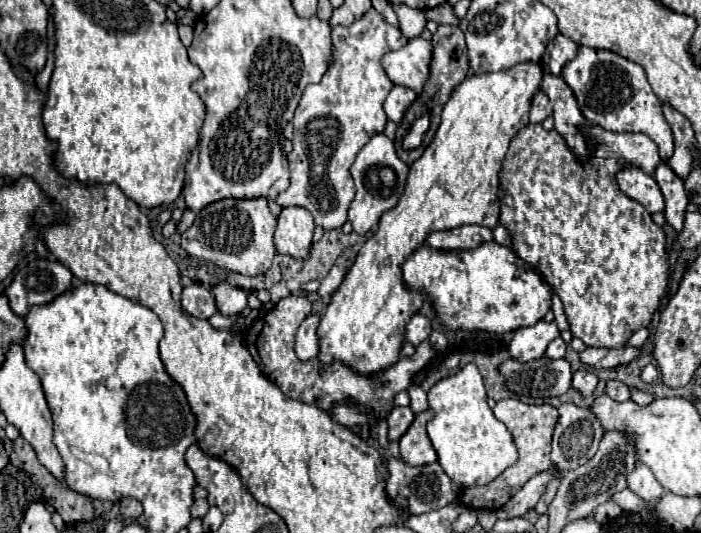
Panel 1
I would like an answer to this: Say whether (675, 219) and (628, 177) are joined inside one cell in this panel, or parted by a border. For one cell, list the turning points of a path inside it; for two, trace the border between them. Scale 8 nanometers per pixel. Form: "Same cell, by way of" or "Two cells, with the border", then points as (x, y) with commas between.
Two cells, with the border (653, 175), (655, 182), (657, 182), (657, 186), (661, 189), (665, 201), (664, 213)

